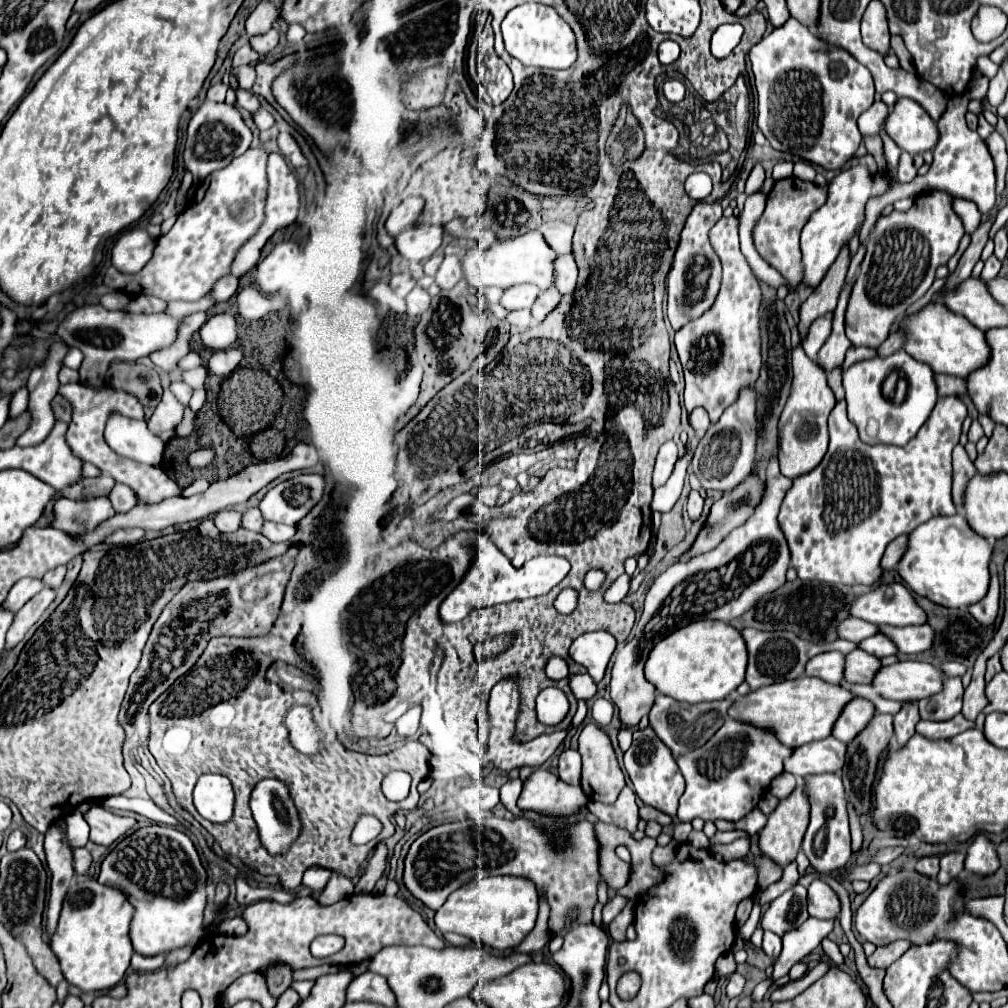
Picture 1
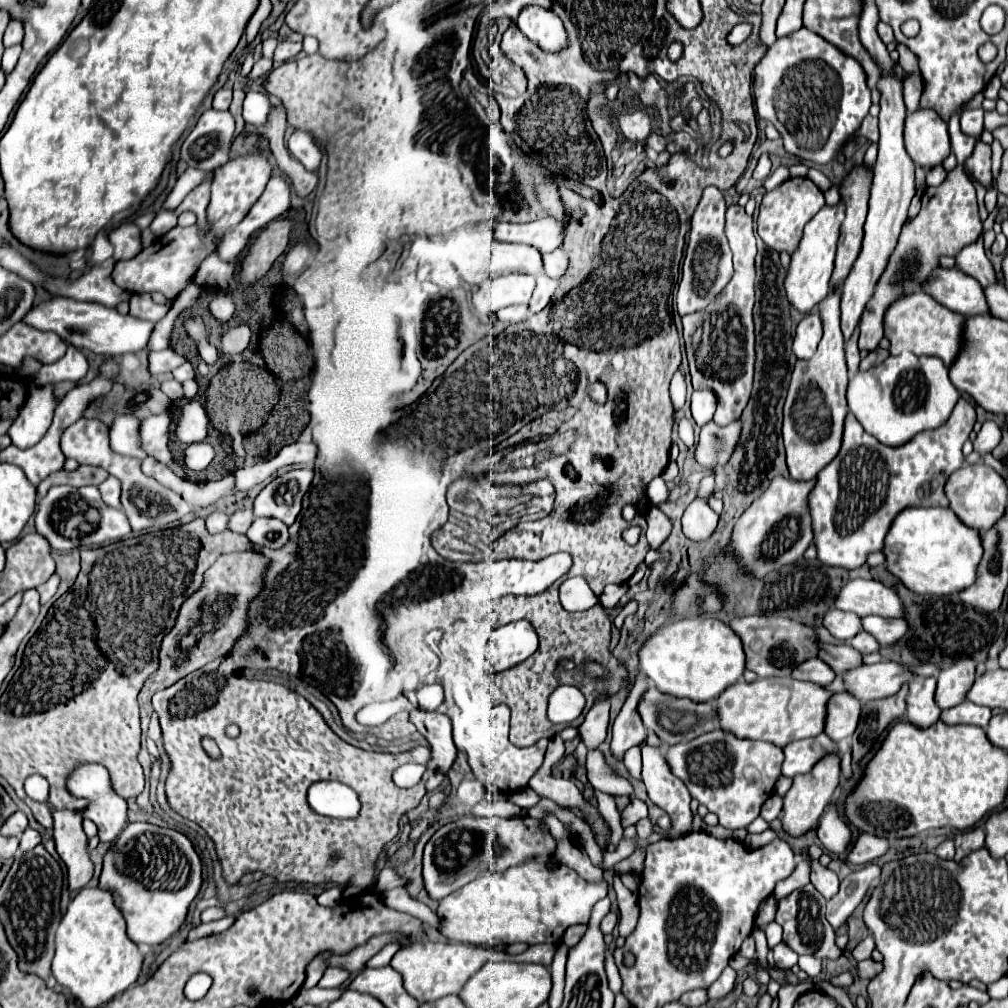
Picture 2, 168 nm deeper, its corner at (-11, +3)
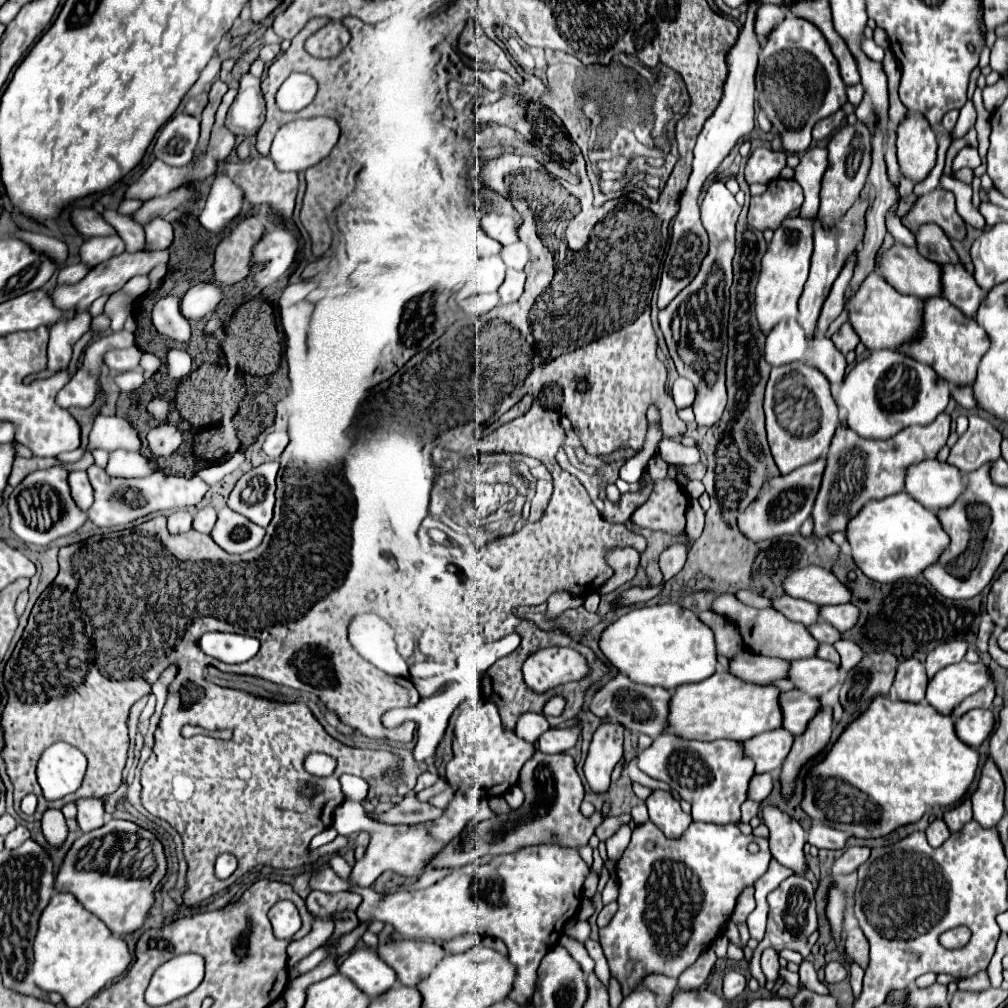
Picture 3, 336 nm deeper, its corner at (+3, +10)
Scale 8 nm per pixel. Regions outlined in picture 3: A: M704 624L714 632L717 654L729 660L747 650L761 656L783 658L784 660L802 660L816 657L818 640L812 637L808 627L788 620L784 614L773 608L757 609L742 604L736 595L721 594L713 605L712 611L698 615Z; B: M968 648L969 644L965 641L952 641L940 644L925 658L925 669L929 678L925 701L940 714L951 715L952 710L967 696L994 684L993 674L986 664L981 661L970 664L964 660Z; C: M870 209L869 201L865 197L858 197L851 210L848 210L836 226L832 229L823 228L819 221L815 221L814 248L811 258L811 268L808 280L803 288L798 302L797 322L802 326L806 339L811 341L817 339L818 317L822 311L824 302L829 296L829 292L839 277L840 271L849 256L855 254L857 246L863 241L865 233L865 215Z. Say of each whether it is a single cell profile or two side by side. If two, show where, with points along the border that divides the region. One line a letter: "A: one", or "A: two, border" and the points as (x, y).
A: two, border (712, 611), (731, 618), (738, 625), (742, 633), (743, 642), (748, 649)
B: two, border (963, 659), (946, 665), (934, 677), (929, 679)
C: one

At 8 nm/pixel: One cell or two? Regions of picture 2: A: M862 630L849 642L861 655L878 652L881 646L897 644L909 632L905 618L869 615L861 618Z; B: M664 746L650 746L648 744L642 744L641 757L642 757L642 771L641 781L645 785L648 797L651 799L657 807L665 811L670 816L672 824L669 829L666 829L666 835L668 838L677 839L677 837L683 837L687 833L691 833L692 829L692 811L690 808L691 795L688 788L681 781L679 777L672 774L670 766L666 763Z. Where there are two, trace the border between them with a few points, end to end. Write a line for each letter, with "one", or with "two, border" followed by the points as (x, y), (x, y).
A: two, border (862, 630), (864, 629), (880, 646)
B: one

